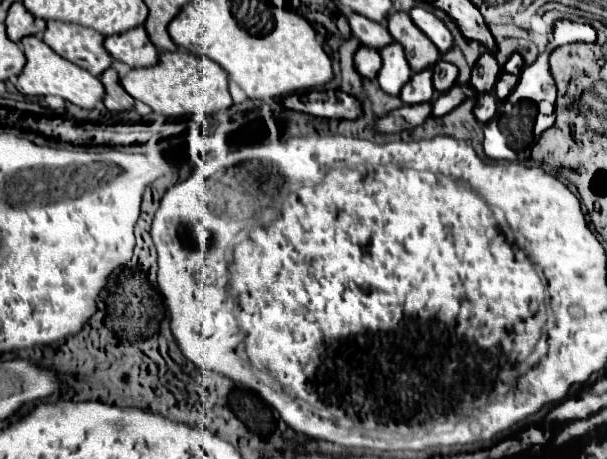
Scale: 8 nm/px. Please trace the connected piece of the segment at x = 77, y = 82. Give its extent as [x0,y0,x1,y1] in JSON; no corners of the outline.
[16,36,104,108]

